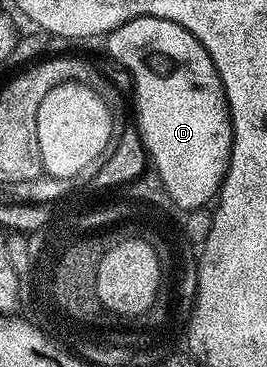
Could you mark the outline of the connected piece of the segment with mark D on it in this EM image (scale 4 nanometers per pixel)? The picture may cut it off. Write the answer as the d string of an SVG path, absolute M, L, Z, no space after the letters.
M162 18L131 20L110 32L104 42L110 56L123 69L129 70L133 77L133 90L137 93L135 126L141 132L141 138L145 141L145 153L151 159L152 169L161 177L169 200L181 212L208 207L218 197L221 183L229 173L233 125L225 89L207 48L203 48L203 44L199 44L199 40L195 40L187 28Z

